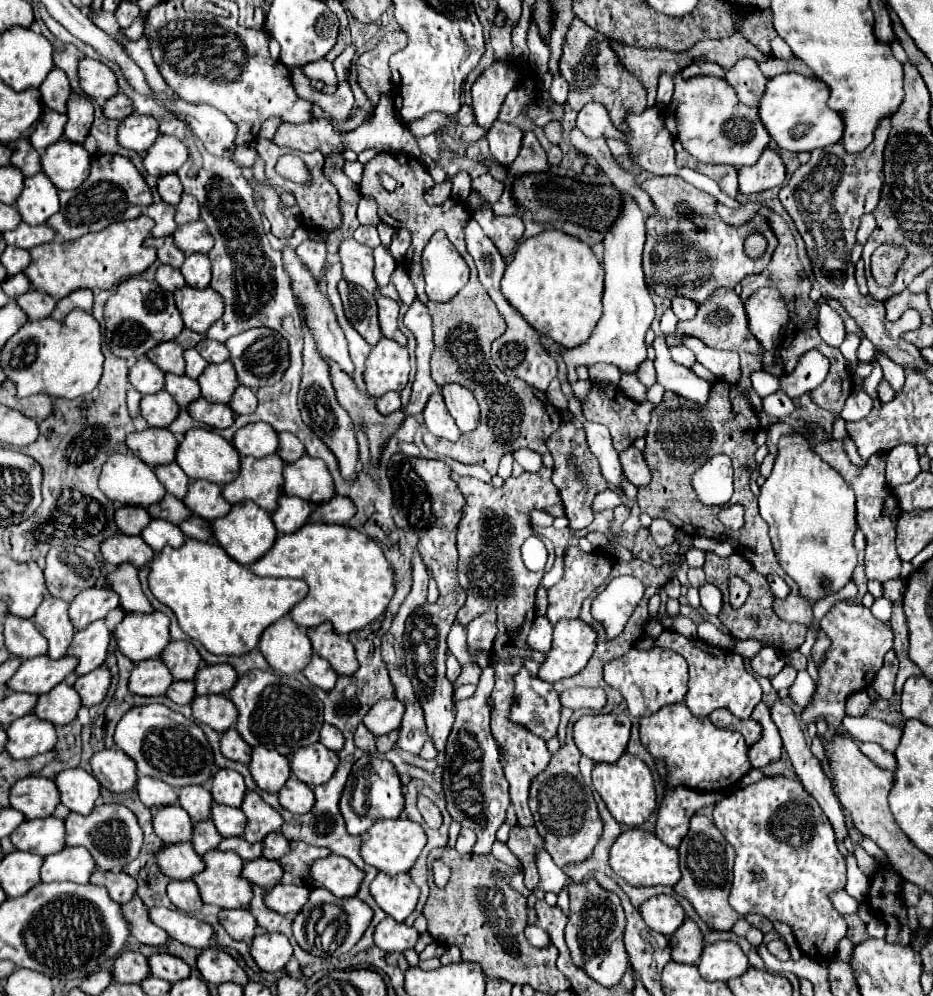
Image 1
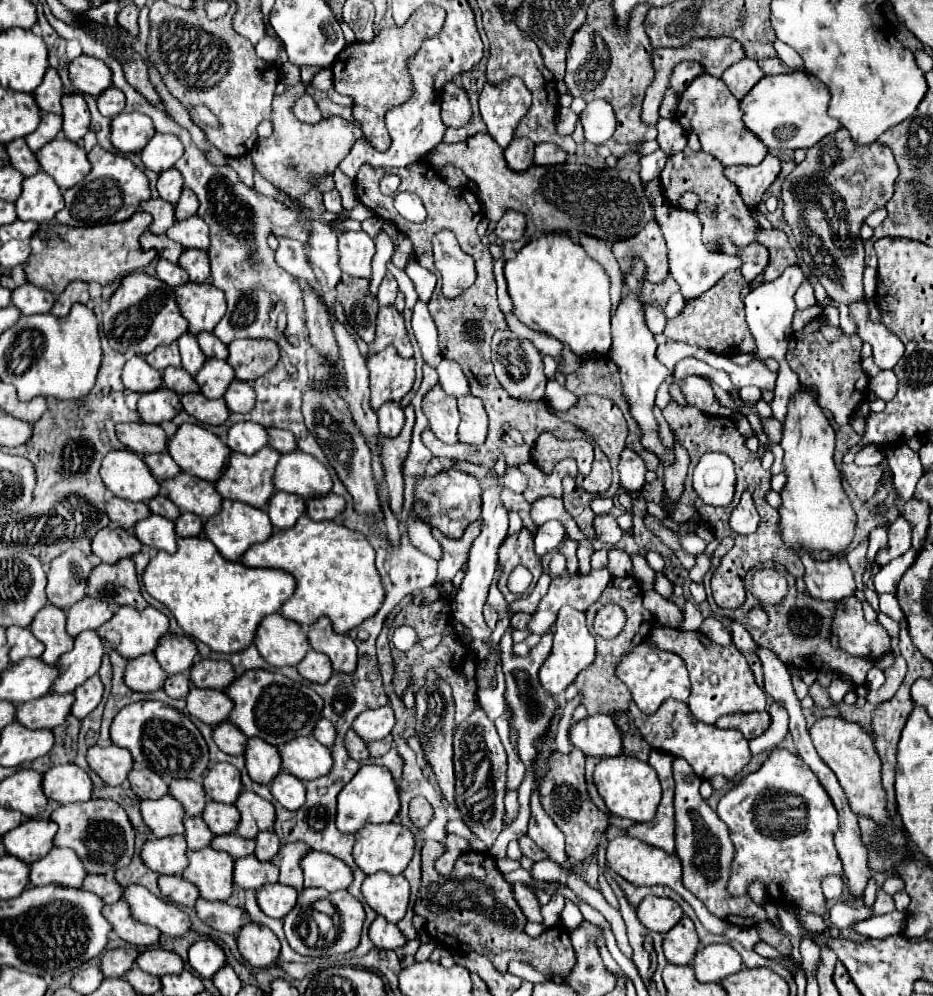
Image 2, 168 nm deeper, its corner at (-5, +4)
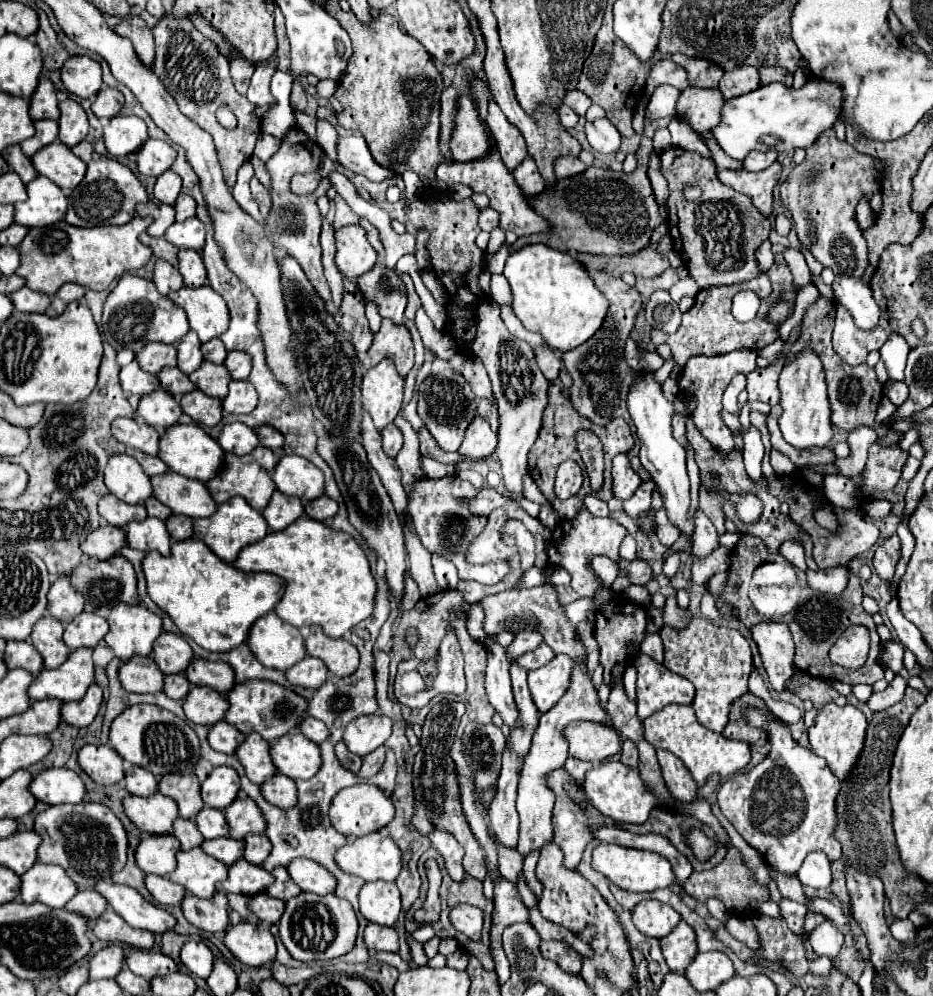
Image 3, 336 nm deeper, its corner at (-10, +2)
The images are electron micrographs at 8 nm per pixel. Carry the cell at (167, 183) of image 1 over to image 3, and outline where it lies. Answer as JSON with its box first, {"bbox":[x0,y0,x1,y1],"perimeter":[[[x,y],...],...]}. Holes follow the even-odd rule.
{"bbox":[154,171,182,205],"perimeter":[[[166,171],[166,173],[162,173],[162,175],[156,179],[154,197],[156,197],[158,201],[162,201],[162,203],[174,205],[176,197],[180,195],[180,187],[182,187],[180,177],[178,177],[174,171]]]}

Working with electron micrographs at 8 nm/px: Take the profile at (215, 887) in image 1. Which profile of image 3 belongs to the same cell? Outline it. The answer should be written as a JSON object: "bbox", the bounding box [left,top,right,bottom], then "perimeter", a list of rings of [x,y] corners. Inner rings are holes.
{"bbox":[168,847,228,899],"perimeter":[[[200,847],[176,853],[176,861],[178,865],[168,879],[184,885],[188,893],[202,899],[210,899],[216,893],[216,883],[224,881],[228,875],[228,867],[222,865],[222,861],[208,857]]]}

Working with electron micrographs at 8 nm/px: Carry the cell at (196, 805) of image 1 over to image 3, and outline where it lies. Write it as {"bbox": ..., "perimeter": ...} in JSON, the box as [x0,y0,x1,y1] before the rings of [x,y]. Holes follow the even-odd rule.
{"bbox":[158,773,204,819],"perimeter":[[[166,773],[166,777],[158,781],[158,791],[178,803],[178,815],[182,819],[194,819],[204,807],[200,797],[200,781],[194,773]]]}

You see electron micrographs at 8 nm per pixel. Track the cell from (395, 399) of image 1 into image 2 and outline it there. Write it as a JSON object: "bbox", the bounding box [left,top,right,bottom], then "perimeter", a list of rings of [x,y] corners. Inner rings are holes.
{"bbox":[377,403,403,437],"perimeter":[[[383,403],[377,409],[379,417],[379,431],[385,437],[395,437],[403,427],[403,407],[399,403]]]}

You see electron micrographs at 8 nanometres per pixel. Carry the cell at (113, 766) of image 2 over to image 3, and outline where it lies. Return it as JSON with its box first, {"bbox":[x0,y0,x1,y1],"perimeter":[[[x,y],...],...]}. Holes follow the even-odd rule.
{"bbox":[78,745,124,785],"perimeter":[[[84,745],[78,753],[78,765],[98,785],[114,785],[124,779],[122,757],[110,745]]]}

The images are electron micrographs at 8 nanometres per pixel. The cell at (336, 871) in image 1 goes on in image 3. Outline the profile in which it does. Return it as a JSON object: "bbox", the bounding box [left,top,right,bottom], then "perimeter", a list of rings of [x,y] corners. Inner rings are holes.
{"bbox":[286,859,336,895],"perimeter":[[[294,859],[286,867],[286,871],[302,891],[328,895],[328,893],[334,893],[334,889],[336,889],[336,879],[316,861]]]}

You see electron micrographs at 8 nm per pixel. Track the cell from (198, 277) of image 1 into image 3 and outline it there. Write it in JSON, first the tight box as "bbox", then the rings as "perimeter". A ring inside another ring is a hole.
{"bbox":[178,249,206,287],"perimeter":[[[194,249],[178,251],[178,271],[184,277],[186,287],[202,287],[206,283],[206,267],[202,265],[202,255]]]}

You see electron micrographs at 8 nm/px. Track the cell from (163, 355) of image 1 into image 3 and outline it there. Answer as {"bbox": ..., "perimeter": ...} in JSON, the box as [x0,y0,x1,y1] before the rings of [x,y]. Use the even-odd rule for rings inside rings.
{"bbox":[136,343,176,373],"perimeter":[[[150,343],[144,345],[142,351],[136,353],[138,365],[148,373],[158,373],[162,367],[174,367],[176,365],[176,347],[166,343]]]}

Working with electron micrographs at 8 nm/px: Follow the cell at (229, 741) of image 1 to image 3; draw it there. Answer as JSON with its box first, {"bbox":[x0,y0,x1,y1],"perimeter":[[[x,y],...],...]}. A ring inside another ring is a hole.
{"bbox":[208,721,244,755],"perimeter":[[[218,721],[210,733],[208,733],[208,743],[212,749],[220,751],[220,753],[226,753],[226,755],[232,755],[236,753],[238,745],[242,743],[244,735],[238,733],[238,729],[234,729],[230,723],[226,721]]]}

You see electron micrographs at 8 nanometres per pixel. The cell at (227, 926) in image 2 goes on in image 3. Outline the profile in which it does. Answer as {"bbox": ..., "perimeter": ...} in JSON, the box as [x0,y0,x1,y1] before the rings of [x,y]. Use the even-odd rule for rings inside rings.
{"bbox":[180,893,228,933],"perimeter":[[[214,893],[210,899],[186,895],[180,907],[184,917],[202,931],[224,933],[228,927],[228,899],[224,893]]]}

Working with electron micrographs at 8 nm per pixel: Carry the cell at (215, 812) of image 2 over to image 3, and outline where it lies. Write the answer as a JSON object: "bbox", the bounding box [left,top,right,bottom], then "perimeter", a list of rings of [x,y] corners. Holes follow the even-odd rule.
{"bbox":[196,807,228,839],"perimeter":[[[204,807],[198,815],[196,815],[196,827],[200,829],[200,833],[206,839],[216,839],[228,833],[228,825],[224,819],[224,813],[212,807]]]}

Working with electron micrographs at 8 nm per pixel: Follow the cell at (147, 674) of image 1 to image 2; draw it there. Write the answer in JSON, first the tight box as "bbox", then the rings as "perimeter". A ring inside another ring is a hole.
{"bbox":[125,655,167,691],"perimeter":[[[141,655],[137,659],[131,659],[125,669],[125,683],[133,691],[157,691],[163,687],[167,675],[161,671],[161,665],[157,663],[155,655]]]}

